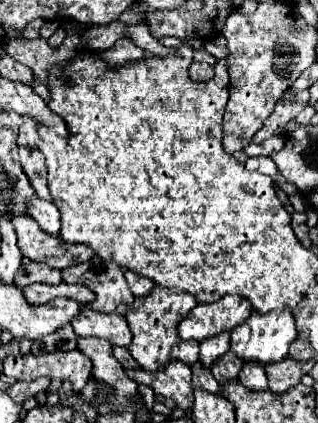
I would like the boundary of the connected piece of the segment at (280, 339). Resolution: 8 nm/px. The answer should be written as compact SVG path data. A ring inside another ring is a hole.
M281 307L269 313L253 311L251 317L243 325L233 329L231 351L235 351L243 361L257 361L261 365L267 365L267 363L285 359L289 353L289 345L295 341L295 337L297 337L297 327L295 327L295 319L289 307Z

